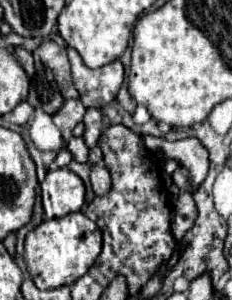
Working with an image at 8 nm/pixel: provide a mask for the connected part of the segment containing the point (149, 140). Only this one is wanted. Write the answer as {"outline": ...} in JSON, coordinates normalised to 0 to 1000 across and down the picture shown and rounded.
{"outline":[[[612,450],[612,483],[664,510],[690,507],[716,530],[759,530],[819,570],[819,610],[836,637],[879,610],[905,557],[897,497],[836,457],[776,470],[716,470],[664,450]]]}

